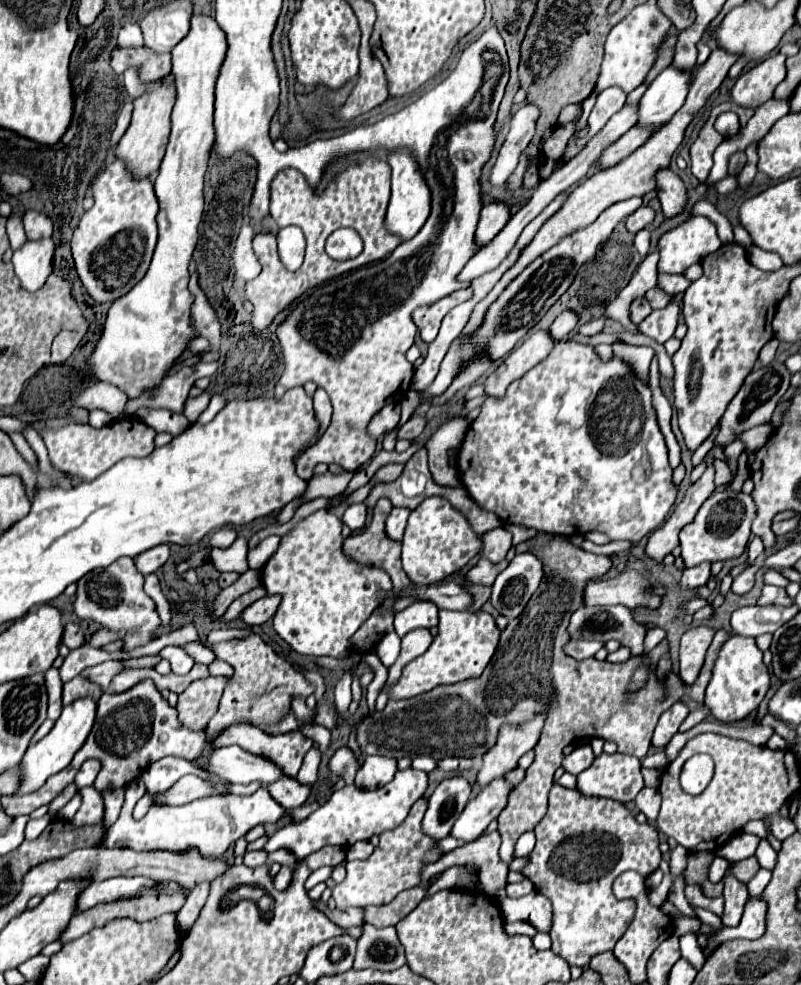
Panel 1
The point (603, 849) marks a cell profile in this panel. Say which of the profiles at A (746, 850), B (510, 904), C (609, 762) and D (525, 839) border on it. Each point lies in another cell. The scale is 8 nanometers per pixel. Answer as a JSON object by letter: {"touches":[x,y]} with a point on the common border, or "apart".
{"A":"apart","B":{"touches":[551,907]},"C":{"touches":[597,797]},"D":{"touches":[534,843]}}

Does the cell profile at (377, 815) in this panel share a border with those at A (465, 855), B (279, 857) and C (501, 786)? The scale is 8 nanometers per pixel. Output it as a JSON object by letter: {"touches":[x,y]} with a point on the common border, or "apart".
{"A":"apart","B":{"touches":[289,851]},"C":"apart"}

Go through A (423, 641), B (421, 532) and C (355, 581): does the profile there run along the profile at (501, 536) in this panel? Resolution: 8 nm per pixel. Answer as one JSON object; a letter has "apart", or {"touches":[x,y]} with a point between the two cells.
{"A":"apart","B":{"touches":[482,544]},"C":"apart"}

